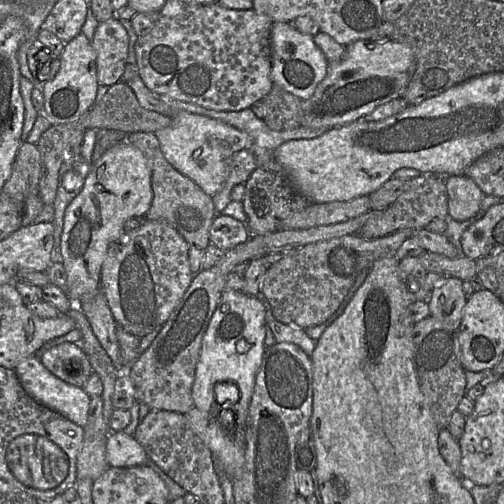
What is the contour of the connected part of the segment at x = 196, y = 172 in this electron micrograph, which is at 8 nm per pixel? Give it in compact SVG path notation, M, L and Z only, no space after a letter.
M180 111L170 118L172 122L168 127L154 132L164 157L176 170L195 182L208 196L213 197L228 177L232 156L242 149L250 149L253 144L252 138L231 125L203 115Z

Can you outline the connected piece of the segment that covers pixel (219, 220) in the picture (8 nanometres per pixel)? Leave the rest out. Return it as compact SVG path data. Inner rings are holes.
M216 215L210 232L210 244L227 252L249 240L250 232L246 224L225 215Z

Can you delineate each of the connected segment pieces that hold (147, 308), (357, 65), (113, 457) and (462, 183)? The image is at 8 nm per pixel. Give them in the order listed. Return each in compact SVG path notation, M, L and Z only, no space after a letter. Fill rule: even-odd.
M145 219L139 228L125 232L108 248L101 269L100 290L116 323L126 332L142 338L160 330L193 278L185 239L165 222Z
M357 40L351 43L346 47L346 53L344 57L337 61L328 63L327 75L326 77L317 85L314 94L307 100L301 100L301 126L307 126L312 128L326 128L331 129L334 127L339 127L346 125L358 119L363 119L366 114L372 112L377 106L384 104L390 100L400 98L403 96L404 92L407 89L407 86L410 82L410 79L415 70L415 56L412 48L402 42L395 40L386 40L386 41L373 41L373 40Z
M112 431L106 442L106 459L109 467L133 467L147 464L149 456L133 435Z
M450 176L446 179L448 194L448 215L455 221L465 221L480 210L486 196L472 178Z

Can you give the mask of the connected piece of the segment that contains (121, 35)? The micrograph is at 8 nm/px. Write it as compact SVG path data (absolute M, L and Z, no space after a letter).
M114 17L98 24L92 47L96 53L98 84L112 86L122 81L129 49L125 27Z

